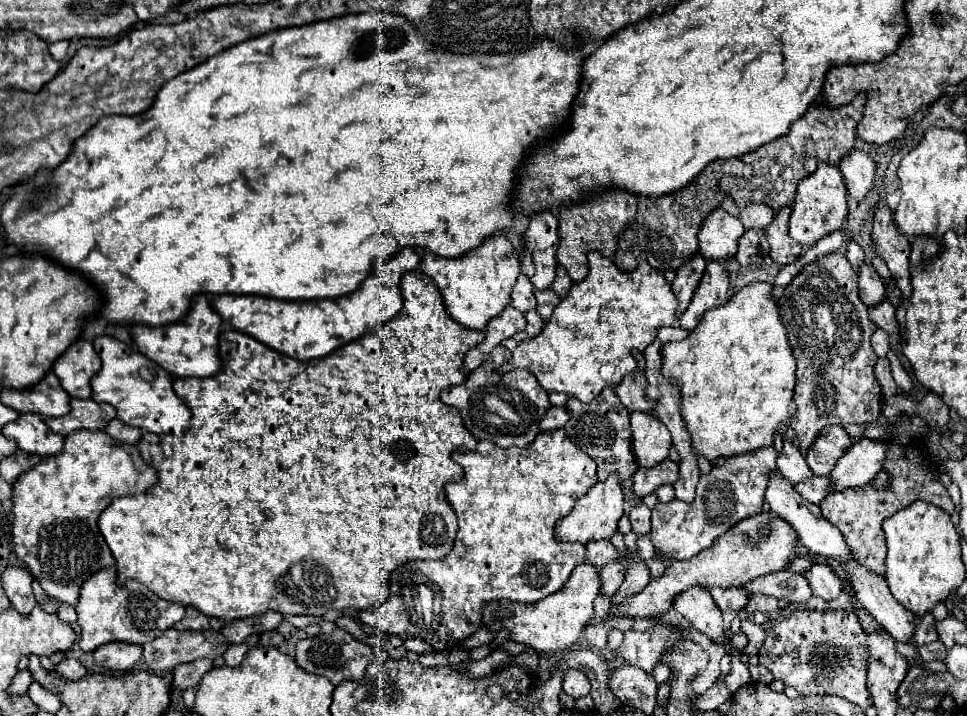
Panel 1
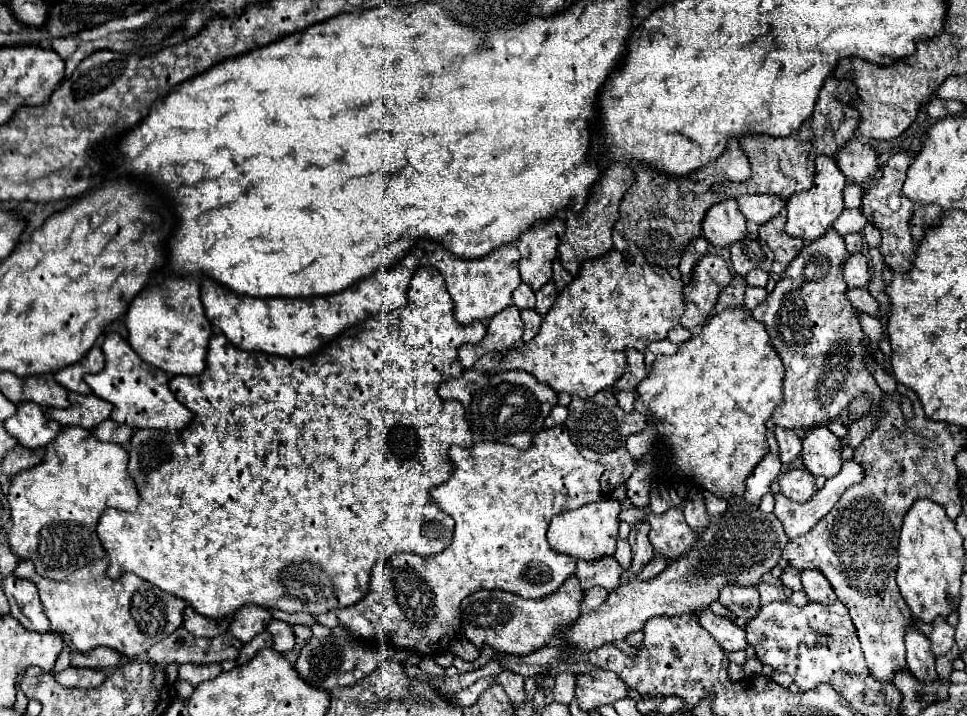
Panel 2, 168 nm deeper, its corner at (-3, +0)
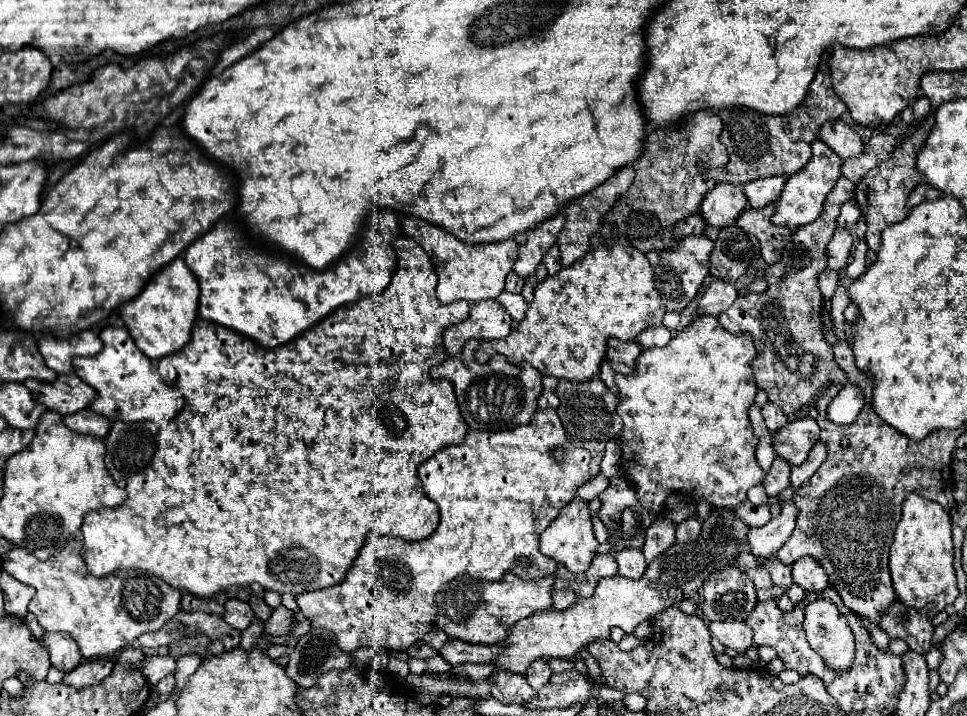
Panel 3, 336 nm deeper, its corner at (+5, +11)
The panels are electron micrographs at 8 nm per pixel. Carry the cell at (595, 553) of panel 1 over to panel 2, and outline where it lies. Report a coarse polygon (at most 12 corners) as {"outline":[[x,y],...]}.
{"outline":[[614,556],[578,560],[574,574],[584,590],[620,586],[622,566]]}

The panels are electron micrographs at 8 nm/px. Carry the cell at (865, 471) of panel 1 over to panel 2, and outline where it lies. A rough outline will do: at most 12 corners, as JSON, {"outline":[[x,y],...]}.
{"outline":[[856,460],[804,504],[778,492],[774,514],[788,538],[806,534],[848,490],[864,478]]}

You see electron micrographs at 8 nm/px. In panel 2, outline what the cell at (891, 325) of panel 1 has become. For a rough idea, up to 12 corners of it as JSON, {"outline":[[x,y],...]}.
{"outline":[[864,288],[848,290],[848,300],[870,316],[880,316],[878,300]]}

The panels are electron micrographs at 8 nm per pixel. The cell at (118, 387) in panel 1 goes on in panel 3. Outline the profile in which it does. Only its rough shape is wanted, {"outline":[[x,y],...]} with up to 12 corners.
{"outline":[[104,327],[98,355],[74,373],[108,421],[170,421],[186,405],[136,349],[126,327]]}

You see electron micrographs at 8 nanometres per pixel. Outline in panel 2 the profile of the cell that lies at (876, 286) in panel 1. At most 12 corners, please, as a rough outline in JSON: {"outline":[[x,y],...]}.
{"outline":[[864,254],[844,264],[848,288],[868,288],[870,266]]}

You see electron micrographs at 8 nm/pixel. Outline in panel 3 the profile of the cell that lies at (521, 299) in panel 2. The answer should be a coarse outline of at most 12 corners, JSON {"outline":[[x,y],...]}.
{"outline":[[514,271],[506,277],[504,289],[510,293],[520,293],[524,279]]}

